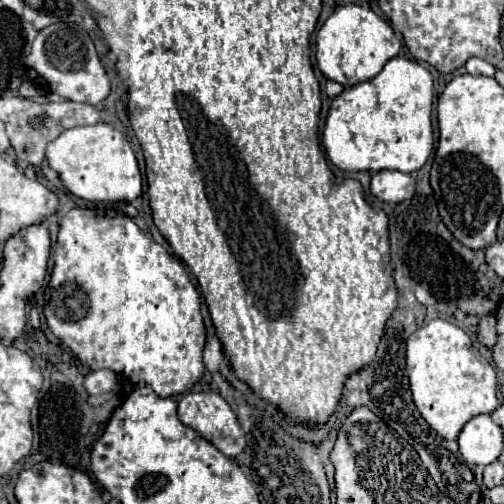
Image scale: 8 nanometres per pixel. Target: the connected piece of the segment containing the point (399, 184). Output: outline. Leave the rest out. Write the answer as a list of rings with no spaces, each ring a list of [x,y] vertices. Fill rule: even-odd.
[[[379,170],[371,176],[371,192],[383,202],[403,202],[413,196],[415,180],[399,170]]]

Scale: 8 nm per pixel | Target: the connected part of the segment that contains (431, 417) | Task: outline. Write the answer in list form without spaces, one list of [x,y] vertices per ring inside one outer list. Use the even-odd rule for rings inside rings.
[[[435,318],[407,338],[407,374],[417,410],[445,440],[455,440],[471,418],[499,406],[495,368],[475,352],[471,338],[447,320]]]

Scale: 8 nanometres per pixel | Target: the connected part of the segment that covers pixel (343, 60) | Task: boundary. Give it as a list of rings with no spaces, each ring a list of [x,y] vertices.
[[[347,4],[335,8],[335,12],[325,20],[325,24],[316,33],[316,61],[321,72],[343,86],[353,86],[375,78],[385,62],[399,54],[399,40],[393,28],[379,18],[371,8]]]

